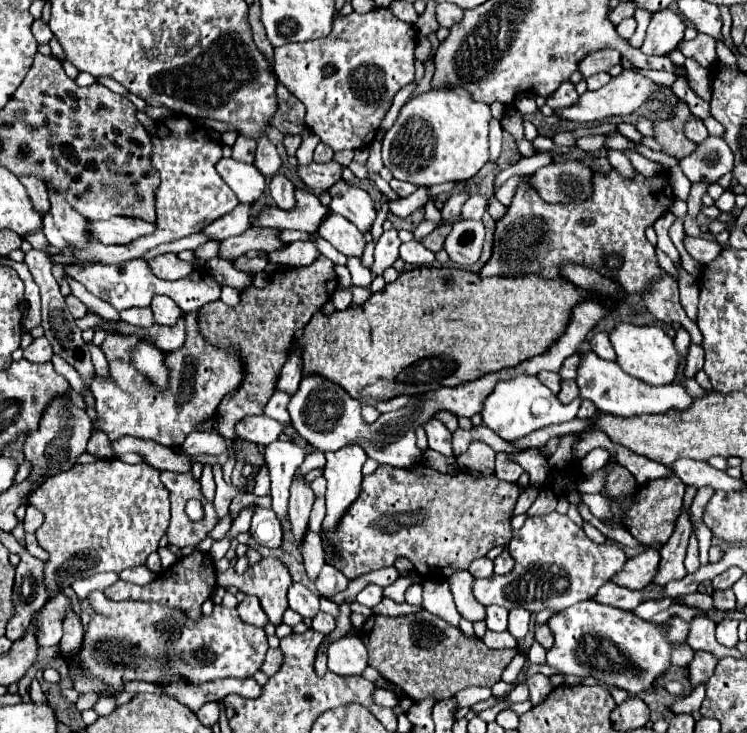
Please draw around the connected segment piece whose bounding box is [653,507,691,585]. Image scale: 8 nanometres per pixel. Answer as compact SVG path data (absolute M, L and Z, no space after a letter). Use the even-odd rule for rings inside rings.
M681 509L681 515L675 521L675 531L671 539L661 547L661 563L659 571L653 583L657 585L667 585L673 579L683 579L687 575L683 559L685 559L685 549L691 537L691 521L687 515L687 509Z

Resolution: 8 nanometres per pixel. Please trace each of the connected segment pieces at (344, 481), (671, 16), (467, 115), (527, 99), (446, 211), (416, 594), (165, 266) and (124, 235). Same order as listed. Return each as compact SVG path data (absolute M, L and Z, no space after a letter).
M349 445L335 453L325 453L325 479L327 479L327 515L323 521L323 533L333 533L339 527L345 511L353 505L361 491L361 467L367 461L361 445Z
M669 9L653 13L641 51L647 55L671 53L683 39L683 27L685 27L683 17L679 17Z
M437 87L427 93L411 97L401 107L397 121L383 137L383 165L395 179L415 185L437 185L445 181L467 181L489 161L489 121L491 109L487 103L477 103L469 93L459 87Z
M519 95L515 99L515 107L521 115L527 115L527 113L533 113L537 111L537 103L535 103L535 95Z
M457 193L457 195L451 195L451 197L447 199L447 203L443 205L443 209L441 209L443 221L451 221L451 219L455 219L455 217L461 213L461 205L465 203L465 199L467 199L467 197L469 197L467 193Z
M413 583L413 585L409 585L409 589L405 591L405 601L409 603L409 605L421 605L421 591L423 591L423 587L419 585L419 583Z
M165 253L165 255L157 255L155 259L149 261L153 273L161 279L169 279L169 281L175 281L175 279L181 279L185 275L189 275L193 271L193 265L187 263L187 261L181 261L177 257L177 253Z
M113 217L107 221L91 221L91 233L107 245L125 245L139 237L151 235L155 231L155 223L145 223L143 219L125 219Z

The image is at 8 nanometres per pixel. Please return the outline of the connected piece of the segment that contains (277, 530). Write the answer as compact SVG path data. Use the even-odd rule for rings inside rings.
M255 507L253 521L251 521L251 535L263 547L281 547L283 543L279 519L271 509Z

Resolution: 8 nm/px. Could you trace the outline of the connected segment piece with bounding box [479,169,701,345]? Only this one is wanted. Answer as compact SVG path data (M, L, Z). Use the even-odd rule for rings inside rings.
M611 169L607 175L595 173L591 183L593 197L587 201L549 205L537 195L537 191L533 191L533 187L525 187L525 179L521 179L521 187L517 187L513 203L495 225L493 255L479 273L483 277L541 275L545 279L565 279L561 273L565 263L585 265L615 279L625 293L643 297L645 307L659 321L679 321L689 331L691 341L701 345L699 327L687 317L679 303L677 279L659 267L655 247L645 239L645 229L667 213L675 199L667 171L653 177L645 177L635 171L635 175L627 179L617 169ZM611 255L621 257L619 269L607 267L607 257Z

